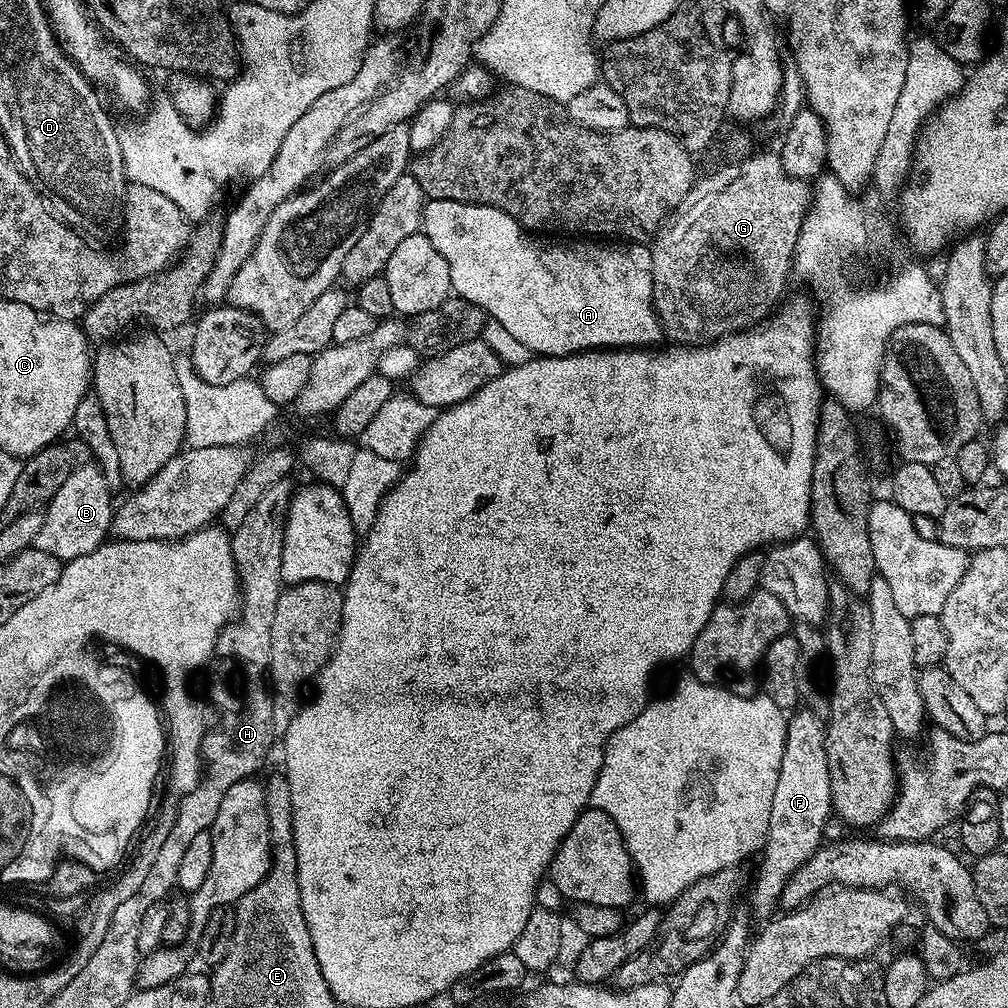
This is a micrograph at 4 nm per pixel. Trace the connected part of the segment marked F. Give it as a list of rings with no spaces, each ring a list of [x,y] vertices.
[[[796,710],[788,716],[786,746],[782,754],[782,766],[778,770],[778,786],[774,786],[774,803],[770,806],[770,830],[759,857],[760,869],[752,884],[752,908],[758,915],[768,918],[777,911],[780,895],[797,870],[825,843],[824,828],[833,819],[832,795],[830,794],[830,770],[824,741],[825,721],[811,710]]]

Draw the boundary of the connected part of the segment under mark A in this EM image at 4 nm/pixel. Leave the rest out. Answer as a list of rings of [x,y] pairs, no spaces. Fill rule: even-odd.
[[[428,200],[420,215],[420,226],[426,238],[434,242],[434,250],[446,258],[446,266],[450,266],[450,282],[452,291],[462,300],[474,302],[491,319],[498,321],[522,346],[526,346],[536,356],[575,356],[578,352],[593,350],[615,350],[618,348],[651,349],[662,340],[660,319],[656,317],[656,307],[652,301],[652,250],[644,242],[597,242],[592,238],[580,238],[577,244],[543,244],[543,239],[529,234],[519,222],[510,218],[510,214],[502,214],[502,210],[482,206],[481,204],[463,204],[449,200]]]

